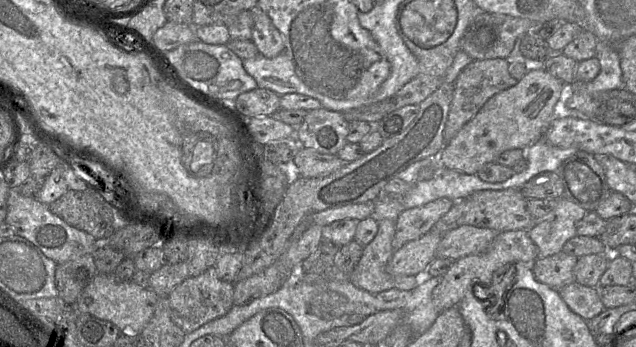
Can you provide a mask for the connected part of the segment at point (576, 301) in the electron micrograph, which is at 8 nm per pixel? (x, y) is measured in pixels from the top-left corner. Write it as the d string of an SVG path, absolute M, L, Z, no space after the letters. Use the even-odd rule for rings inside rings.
M573 282L561 288L558 292L568 307L584 320L594 318L605 309L599 297L598 288Z

